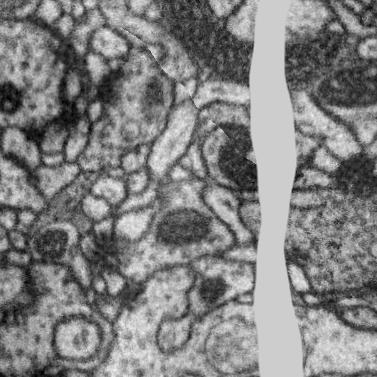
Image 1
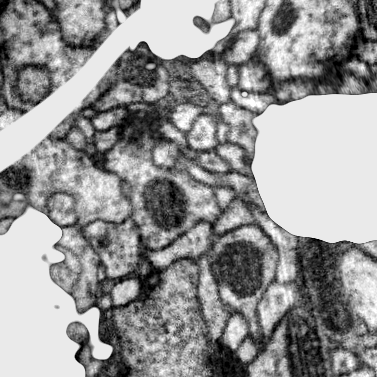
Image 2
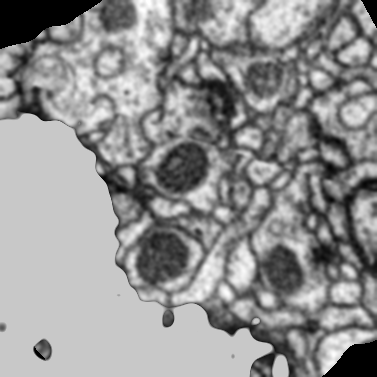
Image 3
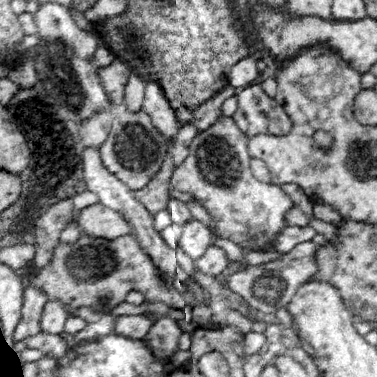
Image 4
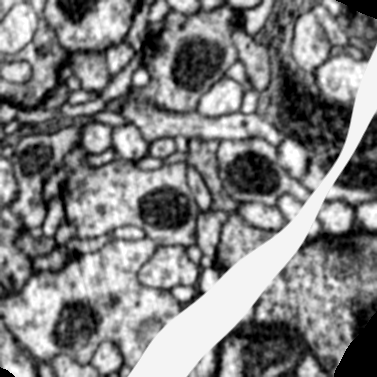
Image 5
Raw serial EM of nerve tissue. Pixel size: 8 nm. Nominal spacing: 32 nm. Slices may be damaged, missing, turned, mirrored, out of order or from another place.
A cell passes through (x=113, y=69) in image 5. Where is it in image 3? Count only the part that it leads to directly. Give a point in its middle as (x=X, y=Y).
(x=337, y=219)

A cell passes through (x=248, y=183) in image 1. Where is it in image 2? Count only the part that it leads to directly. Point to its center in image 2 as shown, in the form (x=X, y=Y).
(x=244, y=263)

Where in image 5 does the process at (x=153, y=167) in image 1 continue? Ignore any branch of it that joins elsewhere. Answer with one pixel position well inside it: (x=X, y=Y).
(x=224, y=98)

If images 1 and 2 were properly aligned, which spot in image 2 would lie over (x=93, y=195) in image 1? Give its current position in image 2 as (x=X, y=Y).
(x=195, y=117)

